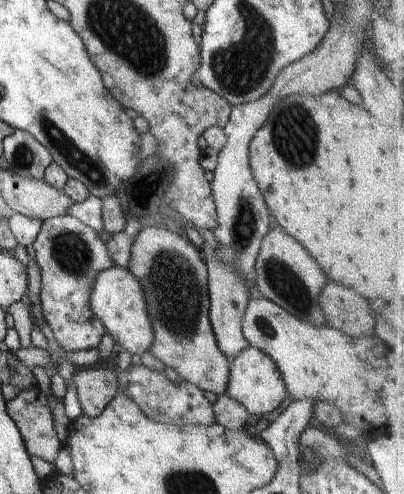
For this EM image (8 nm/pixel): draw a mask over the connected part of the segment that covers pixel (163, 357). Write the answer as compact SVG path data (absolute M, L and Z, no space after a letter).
M143 226L129 249L127 269L139 279L145 293L155 335L149 352L195 387L223 395L229 381L230 359L219 351L210 322L207 265L201 250L174 227Z

